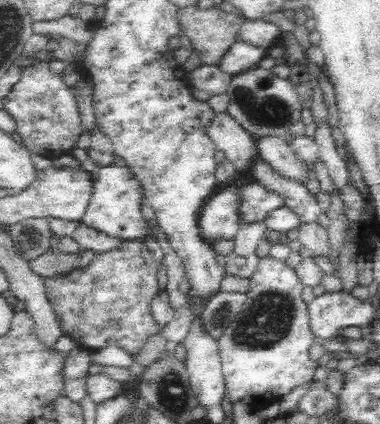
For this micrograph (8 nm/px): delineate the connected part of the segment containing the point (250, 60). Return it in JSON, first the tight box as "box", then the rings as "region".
{"box":[215,41,267,75],"region":[[[237,41],[230,46],[215,64],[222,72],[230,75],[239,75],[252,67],[258,66],[267,54],[267,49],[260,49],[244,42]]]}

